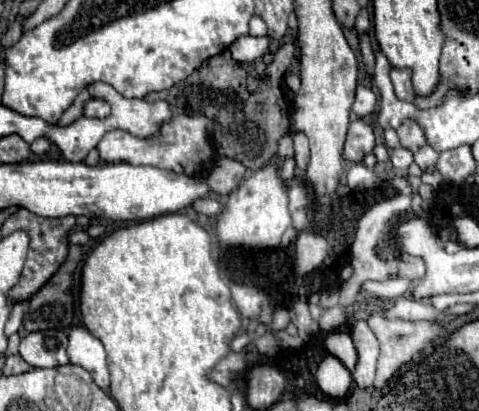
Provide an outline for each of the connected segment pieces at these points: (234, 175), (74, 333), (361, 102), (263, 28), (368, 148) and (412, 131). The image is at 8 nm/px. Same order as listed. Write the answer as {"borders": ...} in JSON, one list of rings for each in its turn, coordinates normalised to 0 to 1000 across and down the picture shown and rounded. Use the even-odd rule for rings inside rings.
{"borders":[[[[461,382],[449,397],[441,426],[432,431],[432,445],[449,470],[474,474],[503,445],[503,436],[511,426],[516,426],[516,406],[507,397],[499,397],[491,387],[478,387],[478,382]]],[[[152,796],[144,810],[144,844],[140,844],[144,878],[182,898],[194,927],[228,956],[228,903],[219,883],[219,849],[211,830],[182,800],[182,796]]],[[[749,207],[745,212],[745,236],[741,236],[741,251],[737,251],[737,275],[745,285],[762,285],[762,280],[783,270],[783,255],[787,255],[783,221],[762,212],[762,207]]],[[[528,41],[524,51],[520,51],[520,85],[528,85],[528,90],[549,90],[549,85],[557,85],[557,61],[553,61],[553,51],[545,46],[545,41]]],[[[741,290],[729,304],[729,324],[724,324],[716,382],[724,392],[754,392],[766,372],[779,367],[779,358],[783,358],[779,314],[758,290]]],[[[841,294],[841,304],[833,304],[829,328],[837,338],[837,358],[871,372],[879,358],[891,353],[891,333],[883,333],[883,314],[875,314],[875,304],[866,304],[866,294]]]]}

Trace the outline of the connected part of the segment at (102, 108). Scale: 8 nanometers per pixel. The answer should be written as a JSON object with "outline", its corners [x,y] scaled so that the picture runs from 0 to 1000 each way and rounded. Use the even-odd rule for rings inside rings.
{"outline":[[[190,236],[190,241],[177,251],[177,260],[173,260],[173,280],[177,280],[177,285],[203,285],[203,290],[223,285],[228,270],[232,270],[228,251],[223,251],[219,241],[207,241],[207,236]]]}

